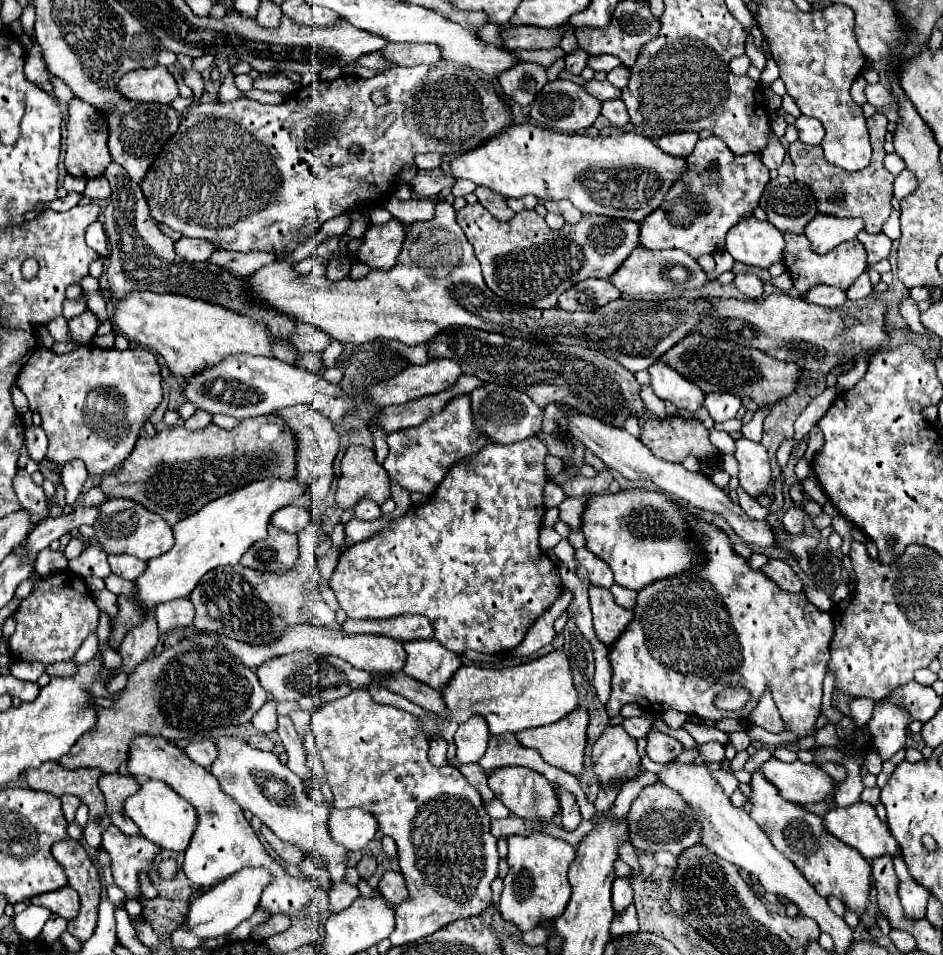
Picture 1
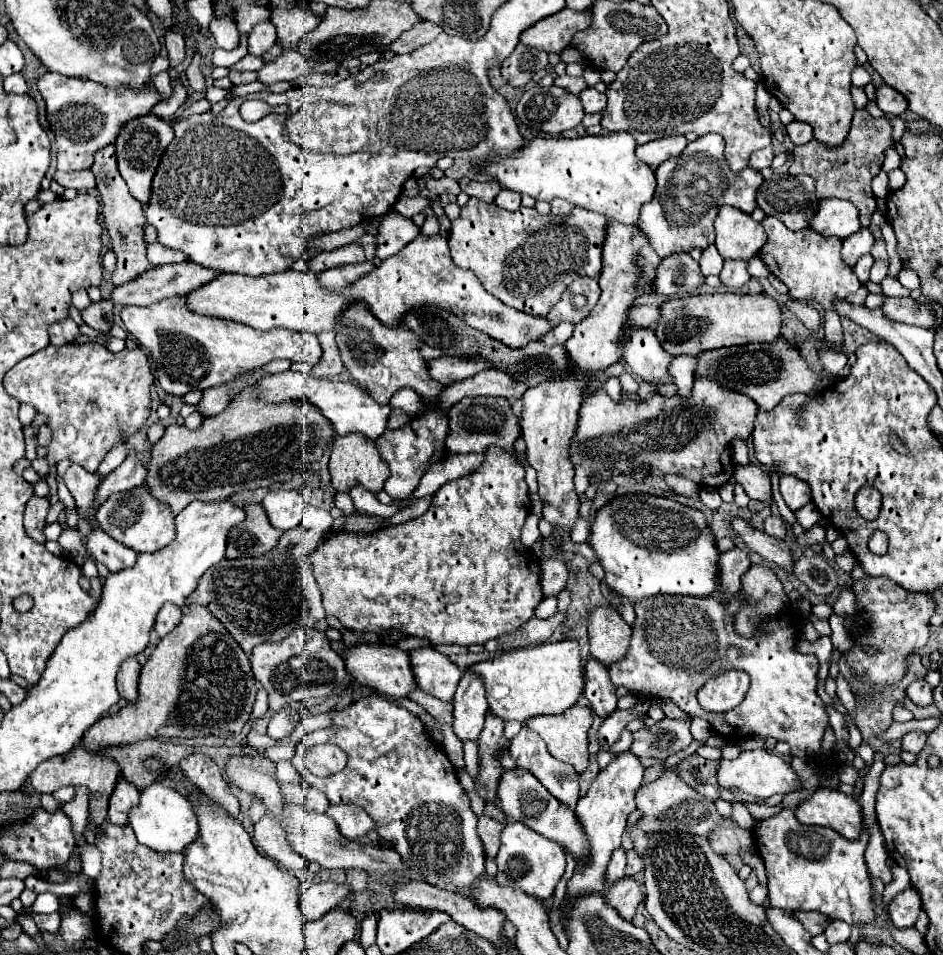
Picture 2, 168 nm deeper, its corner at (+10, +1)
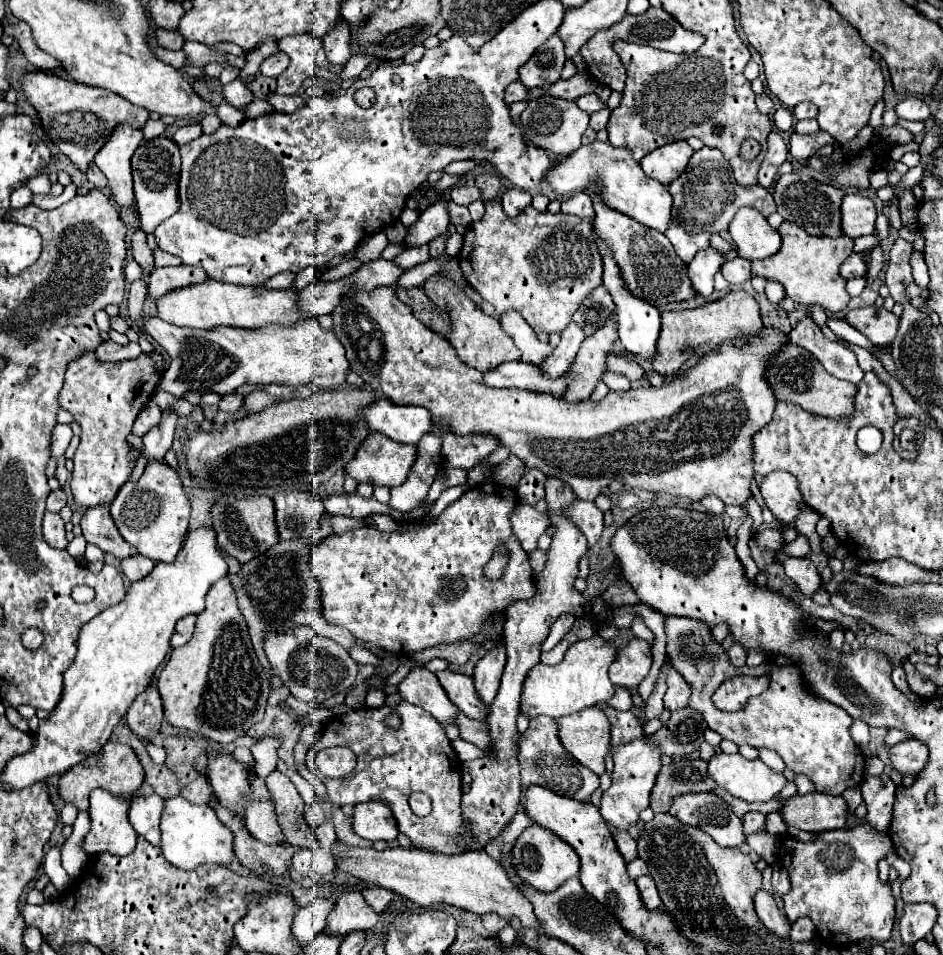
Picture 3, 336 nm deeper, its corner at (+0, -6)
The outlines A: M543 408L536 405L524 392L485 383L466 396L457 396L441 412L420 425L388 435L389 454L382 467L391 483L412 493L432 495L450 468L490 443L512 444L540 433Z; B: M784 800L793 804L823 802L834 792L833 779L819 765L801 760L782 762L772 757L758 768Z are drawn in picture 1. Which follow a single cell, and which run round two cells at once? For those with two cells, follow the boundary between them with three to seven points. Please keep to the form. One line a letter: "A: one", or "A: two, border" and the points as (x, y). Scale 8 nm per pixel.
A: two, border (469, 395), (471, 419), (476, 431), (491, 442)
B: one

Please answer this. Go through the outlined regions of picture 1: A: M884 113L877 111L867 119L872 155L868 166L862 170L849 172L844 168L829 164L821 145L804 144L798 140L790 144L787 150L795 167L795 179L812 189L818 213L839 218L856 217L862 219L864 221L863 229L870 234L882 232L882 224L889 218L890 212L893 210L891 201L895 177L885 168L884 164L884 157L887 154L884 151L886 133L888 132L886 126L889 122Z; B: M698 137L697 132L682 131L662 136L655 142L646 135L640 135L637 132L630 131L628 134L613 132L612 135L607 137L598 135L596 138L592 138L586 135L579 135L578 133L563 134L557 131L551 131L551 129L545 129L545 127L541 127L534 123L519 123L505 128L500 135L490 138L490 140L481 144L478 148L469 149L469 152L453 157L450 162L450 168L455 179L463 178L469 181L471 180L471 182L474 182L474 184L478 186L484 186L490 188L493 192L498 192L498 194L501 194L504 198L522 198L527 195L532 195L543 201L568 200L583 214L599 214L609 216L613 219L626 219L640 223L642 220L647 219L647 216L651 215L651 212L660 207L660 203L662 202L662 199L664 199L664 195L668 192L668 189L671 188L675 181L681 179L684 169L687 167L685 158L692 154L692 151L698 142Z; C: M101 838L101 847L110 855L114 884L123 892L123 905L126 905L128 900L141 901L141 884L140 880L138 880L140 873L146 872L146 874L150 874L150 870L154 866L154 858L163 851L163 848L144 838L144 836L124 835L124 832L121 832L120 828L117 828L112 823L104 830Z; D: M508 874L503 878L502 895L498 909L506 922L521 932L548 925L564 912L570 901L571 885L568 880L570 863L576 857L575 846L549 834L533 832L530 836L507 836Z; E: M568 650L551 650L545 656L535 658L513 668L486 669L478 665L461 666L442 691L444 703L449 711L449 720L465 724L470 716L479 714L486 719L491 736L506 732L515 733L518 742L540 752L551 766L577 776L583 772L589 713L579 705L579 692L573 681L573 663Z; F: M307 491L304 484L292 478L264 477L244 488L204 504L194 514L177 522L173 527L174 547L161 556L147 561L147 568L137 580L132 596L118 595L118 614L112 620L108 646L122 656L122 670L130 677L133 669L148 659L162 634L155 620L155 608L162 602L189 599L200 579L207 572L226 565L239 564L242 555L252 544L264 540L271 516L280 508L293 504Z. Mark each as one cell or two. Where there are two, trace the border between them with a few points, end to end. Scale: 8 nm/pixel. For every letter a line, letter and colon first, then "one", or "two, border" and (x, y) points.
A: one
B: two, border (656, 142), (666, 153), (684, 159)
C: one
D: one
E: two, border (578, 704), (558, 721), (527, 727), (515, 733)
F: two, border (153, 612), (150, 612), (139, 625), (134, 627), (123, 638), (119, 648), (116, 650)

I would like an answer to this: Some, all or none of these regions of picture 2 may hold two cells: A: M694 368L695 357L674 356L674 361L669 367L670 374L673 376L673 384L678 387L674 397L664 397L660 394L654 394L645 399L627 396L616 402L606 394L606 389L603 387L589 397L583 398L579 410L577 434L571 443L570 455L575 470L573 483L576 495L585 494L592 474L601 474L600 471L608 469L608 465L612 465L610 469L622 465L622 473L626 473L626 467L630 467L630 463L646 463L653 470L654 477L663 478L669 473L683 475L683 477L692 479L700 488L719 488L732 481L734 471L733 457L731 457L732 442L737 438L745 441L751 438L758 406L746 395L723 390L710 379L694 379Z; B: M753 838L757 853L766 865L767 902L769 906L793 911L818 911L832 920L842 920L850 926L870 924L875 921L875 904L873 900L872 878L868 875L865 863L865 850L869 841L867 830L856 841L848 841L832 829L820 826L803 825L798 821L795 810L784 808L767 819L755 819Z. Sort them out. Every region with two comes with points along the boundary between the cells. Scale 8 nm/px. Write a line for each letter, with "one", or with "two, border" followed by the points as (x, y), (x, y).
A: two, border (694, 379), (690, 396), (687, 399), (683, 400), (677, 393)
B: one

